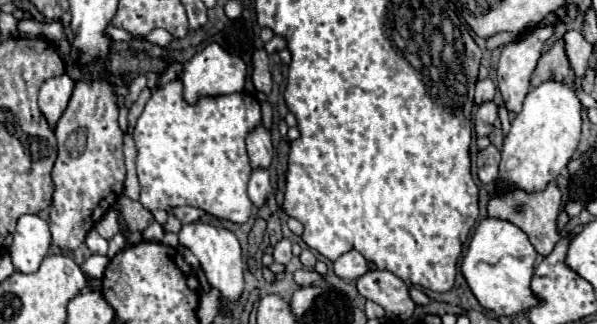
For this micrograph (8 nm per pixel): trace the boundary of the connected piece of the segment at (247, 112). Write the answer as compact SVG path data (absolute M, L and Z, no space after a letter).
M179 80L159 88L145 104L133 132L139 150L137 178L141 184L141 204L147 210L195 206L221 220L247 222L253 202L247 196L251 162L245 150L245 136L259 122L261 106L245 92L227 94L227 98L207 98L199 106L187 106Z

